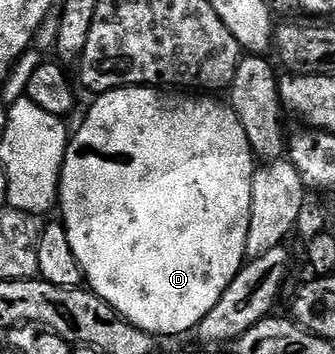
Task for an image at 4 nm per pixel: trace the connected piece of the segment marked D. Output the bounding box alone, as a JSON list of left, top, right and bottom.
[58,87,257,338]

